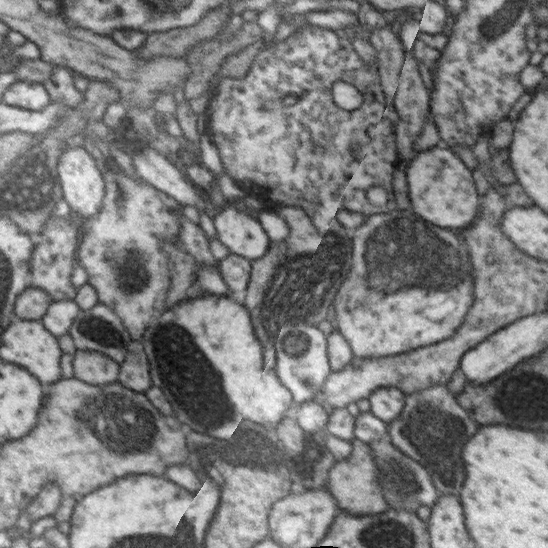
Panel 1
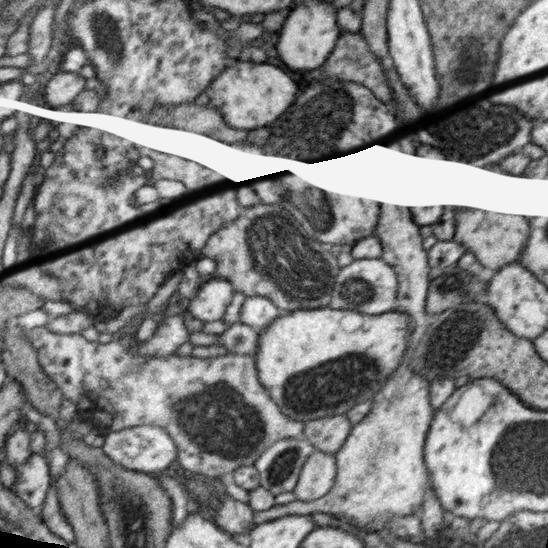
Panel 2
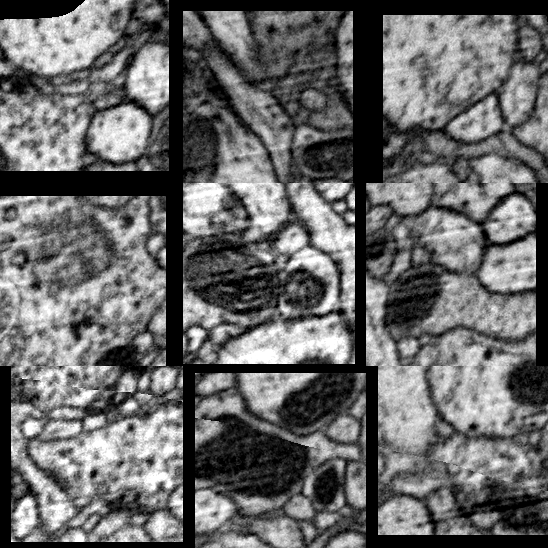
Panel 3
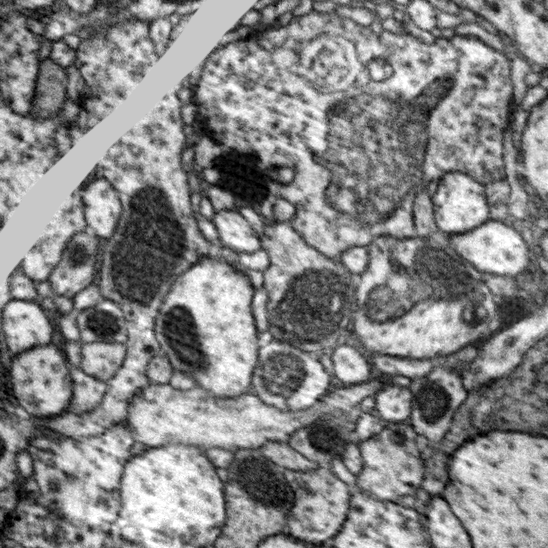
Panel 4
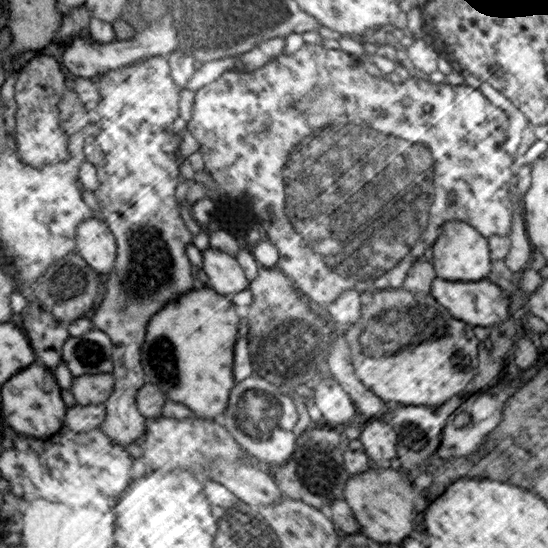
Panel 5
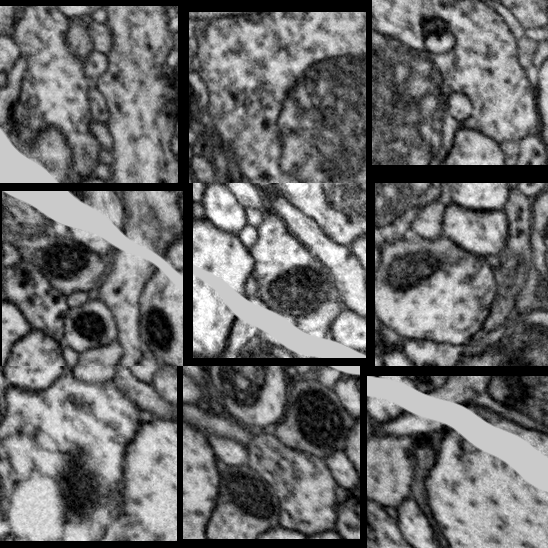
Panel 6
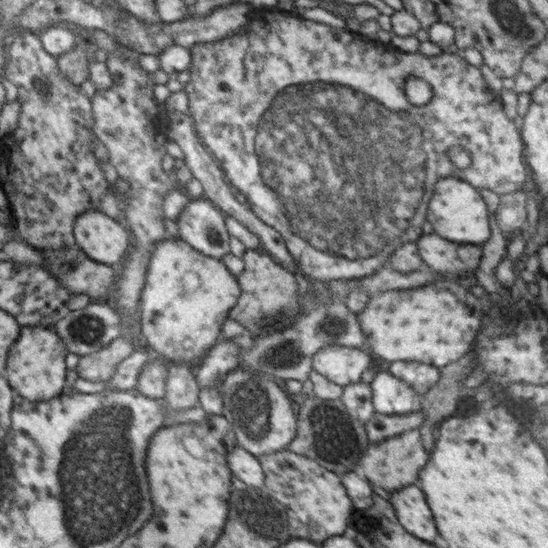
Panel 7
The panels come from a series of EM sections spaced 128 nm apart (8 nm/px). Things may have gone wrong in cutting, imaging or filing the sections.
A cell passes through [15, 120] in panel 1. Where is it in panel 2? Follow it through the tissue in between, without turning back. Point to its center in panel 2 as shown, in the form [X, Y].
[59, 524]

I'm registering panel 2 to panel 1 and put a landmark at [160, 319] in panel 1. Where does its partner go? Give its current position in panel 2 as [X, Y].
[282, 400]

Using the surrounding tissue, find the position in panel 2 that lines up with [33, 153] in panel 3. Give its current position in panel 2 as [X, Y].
[164, 75]

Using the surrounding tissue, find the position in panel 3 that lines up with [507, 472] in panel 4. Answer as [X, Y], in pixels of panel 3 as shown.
[404, 74]

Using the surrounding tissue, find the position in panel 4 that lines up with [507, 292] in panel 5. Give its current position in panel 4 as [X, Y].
[511, 237]

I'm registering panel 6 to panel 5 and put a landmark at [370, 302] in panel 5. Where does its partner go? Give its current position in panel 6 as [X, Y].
[384, 240]

